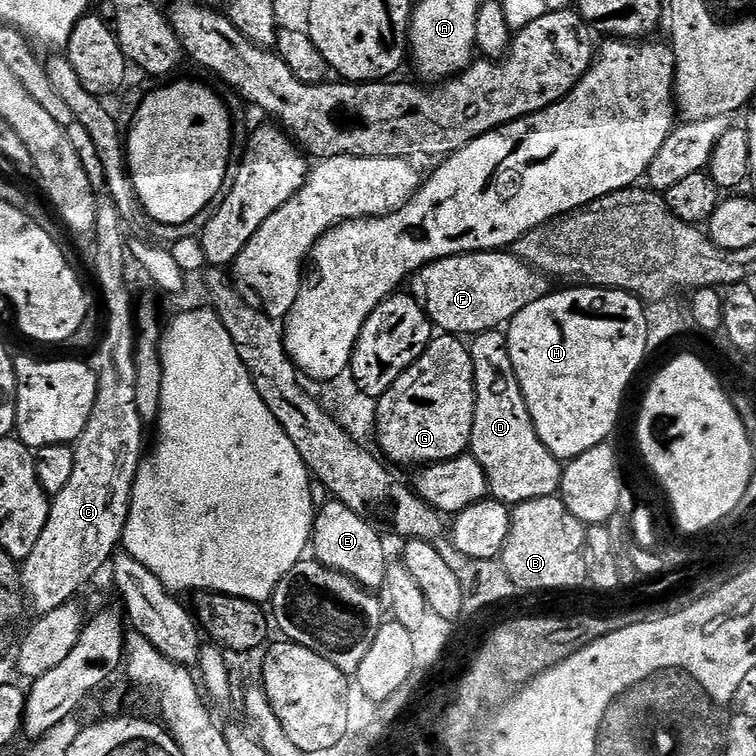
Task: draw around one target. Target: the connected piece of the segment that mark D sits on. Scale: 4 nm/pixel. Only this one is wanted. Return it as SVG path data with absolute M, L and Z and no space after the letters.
M500 330L479 333L471 341L470 351L472 380L476 383L470 454L486 474L491 499L515 506L534 498L557 495L562 464L550 450L546 450L534 430L530 410L510 362L505 333Z

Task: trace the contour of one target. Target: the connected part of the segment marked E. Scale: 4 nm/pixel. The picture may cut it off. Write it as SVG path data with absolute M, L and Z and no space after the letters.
M329 499L329 504L319 505L312 521L310 552L335 572L341 572L357 584L369 590L385 587L390 557L384 553L384 540L372 524L364 521L337 499Z

